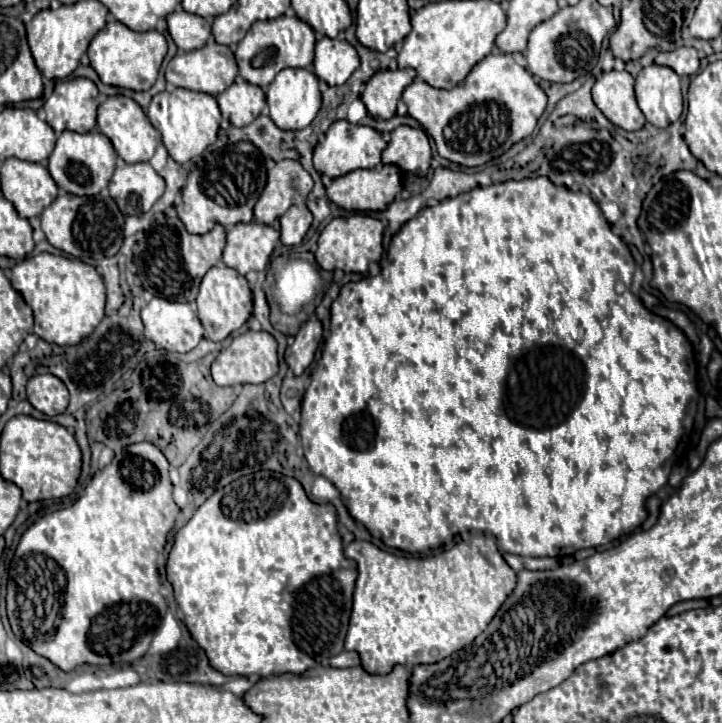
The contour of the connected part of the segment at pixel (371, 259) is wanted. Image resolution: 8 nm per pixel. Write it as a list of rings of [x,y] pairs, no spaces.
[[[356,213],[350,217],[336,217],[320,233],[316,263],[326,271],[342,269],[346,273],[366,273],[370,263],[376,263],[382,257],[382,231],[384,225],[370,215]]]

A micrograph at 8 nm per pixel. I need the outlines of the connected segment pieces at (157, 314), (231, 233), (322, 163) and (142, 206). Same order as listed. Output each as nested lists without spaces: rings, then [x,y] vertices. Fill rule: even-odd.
[[[154,297],[142,309],[142,323],[144,337],[166,351],[188,353],[204,339],[202,323],[188,303]]]
[[[256,221],[232,225],[228,229],[222,261],[240,275],[246,275],[248,271],[264,271],[278,239],[278,231]]]
[[[334,121],[324,139],[314,147],[314,167],[330,179],[346,175],[354,169],[374,169],[376,165],[380,165],[380,155],[384,147],[386,141],[376,129],[366,125],[350,125],[348,121]]]
[[[126,163],[110,179],[110,197],[124,215],[142,215],[162,197],[164,179],[150,163]]]

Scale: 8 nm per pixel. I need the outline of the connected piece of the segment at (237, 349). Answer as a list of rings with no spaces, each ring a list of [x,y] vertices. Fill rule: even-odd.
[[[246,331],[232,339],[232,343],[220,351],[212,363],[212,379],[218,385],[244,385],[244,383],[264,383],[278,373],[278,343],[266,331]]]

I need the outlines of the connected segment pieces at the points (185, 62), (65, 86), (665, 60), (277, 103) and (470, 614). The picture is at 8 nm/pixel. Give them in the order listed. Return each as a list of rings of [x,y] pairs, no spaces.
[[[210,39],[202,49],[176,55],[166,67],[166,81],[168,83],[172,83],[176,87],[190,89],[190,91],[202,91],[208,95],[222,93],[226,87],[230,87],[234,83],[236,75],[238,75],[238,65],[236,65],[234,53],[230,51],[230,47],[220,45],[214,39]]]
[[[86,77],[64,79],[56,83],[52,97],[44,103],[46,123],[58,135],[66,129],[86,133],[96,127],[96,107],[98,107],[98,89],[90,79]]]
[[[680,47],[680,49],[668,51],[668,53],[660,53],[656,57],[656,63],[676,69],[678,75],[694,75],[700,67],[698,51],[694,47]]]
[[[282,69],[274,77],[274,81],[270,83],[266,99],[268,99],[270,119],[280,129],[304,129],[304,127],[308,127],[312,123],[312,119],[316,117],[316,113],[318,113],[318,109],[322,105],[318,77],[308,69]]]
[[[463,533],[449,550],[430,557],[400,556],[382,551],[370,541],[352,541],[344,553],[358,563],[358,581],[346,649],[358,651],[368,673],[388,673],[394,665],[438,663],[454,651],[470,645],[494,619],[500,605],[516,587],[516,573],[498,551],[496,539],[484,534]]]

